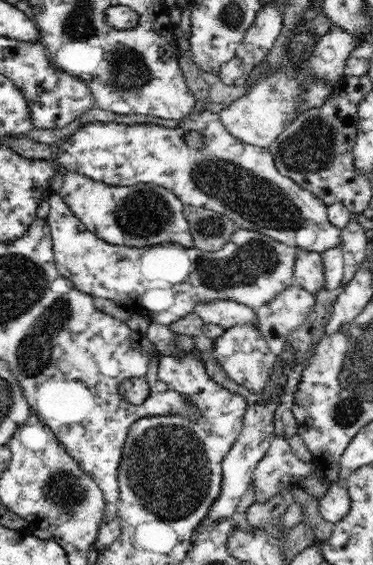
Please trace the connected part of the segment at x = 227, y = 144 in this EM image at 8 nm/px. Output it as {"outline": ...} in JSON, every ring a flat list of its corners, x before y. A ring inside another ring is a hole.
{"outline":[[208,110,200,111,198,113,194,111,194,113,190,113,186,118,183,118,182,121,180,121,180,124,174,128,152,125,152,123,132,123,132,125,126,125,126,123,103,124,100,122,94,122,82,126,71,136,72,137,70,137,68,141,62,143,60,147,55,149,55,155,58,159,58,163,60,163,59,167,62,168,64,172,82,173,86,177,92,178,95,182,107,182,108,185,128,187,136,184,156,184,174,192,176,197,179,197,180,201,183,201,186,205,193,205,197,208,207,208,223,214,224,216,228,216,228,218,234,222,234,226,238,227,238,229,256,230,258,233,263,233,280,243,284,243,300,250,311,250,321,253,327,249,332,249,341,245,341,229,332,225,330,220,328,220,327,205,312,192,301,188,293,179,280,173,279,170,276,169,274,158,270,154,268,148,247,145,244,142,240,142,240,139,234,138,234,136,224,127,224,124,219,119,219,115,216,113,212,113],[190,131,198,131,202,133,205,145,202,147,192,147,190,143,187,142,186,136]]}

